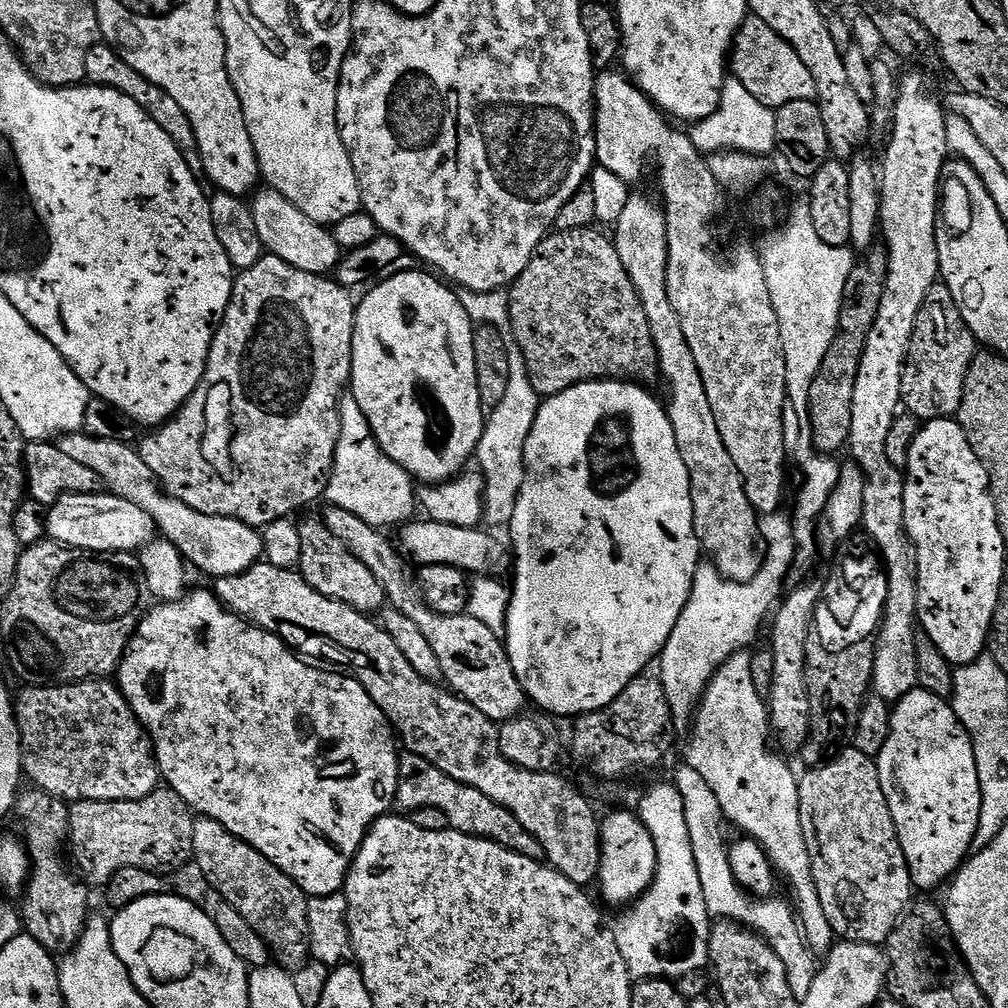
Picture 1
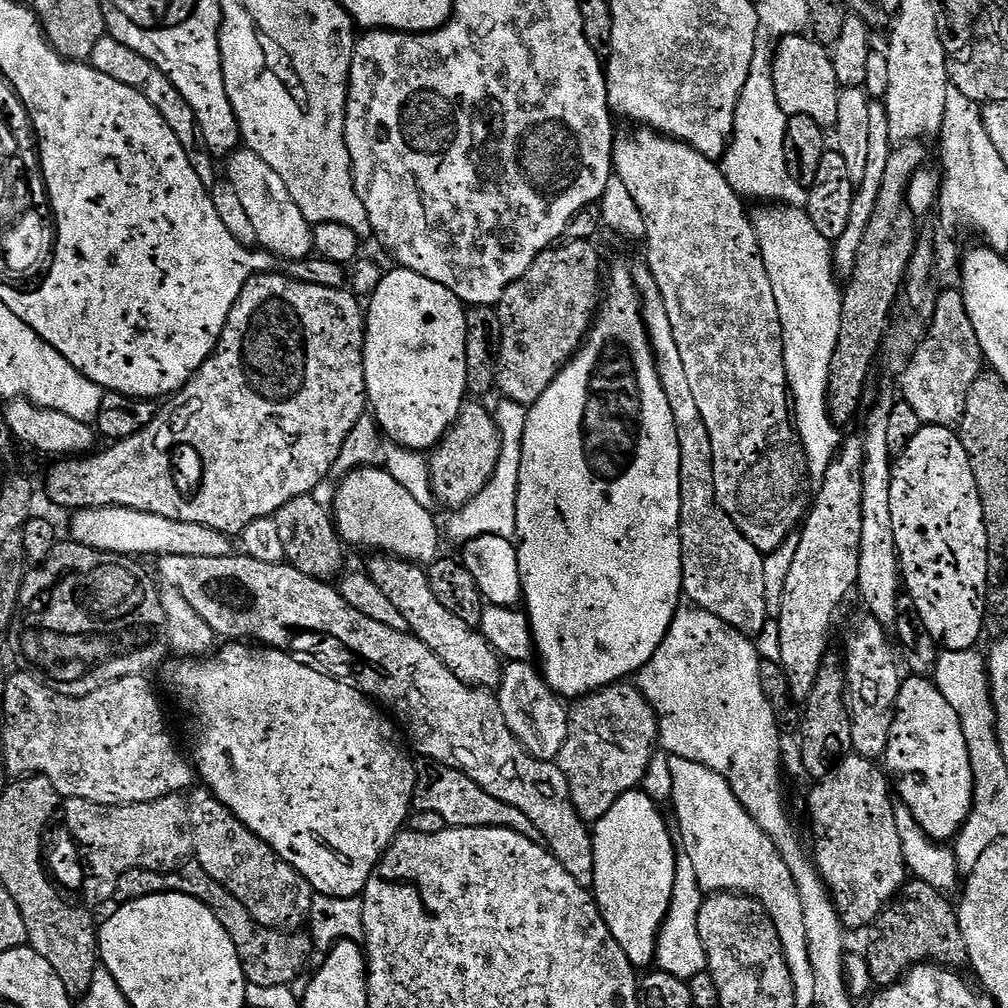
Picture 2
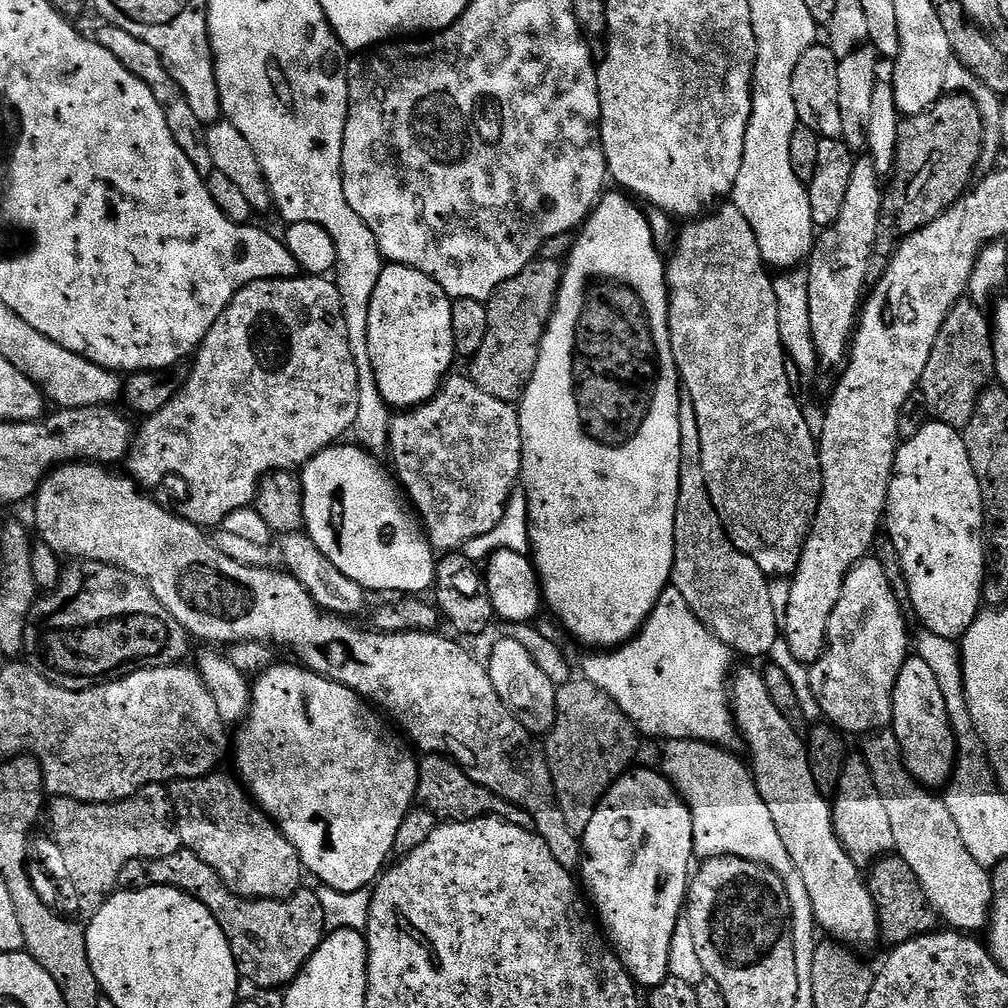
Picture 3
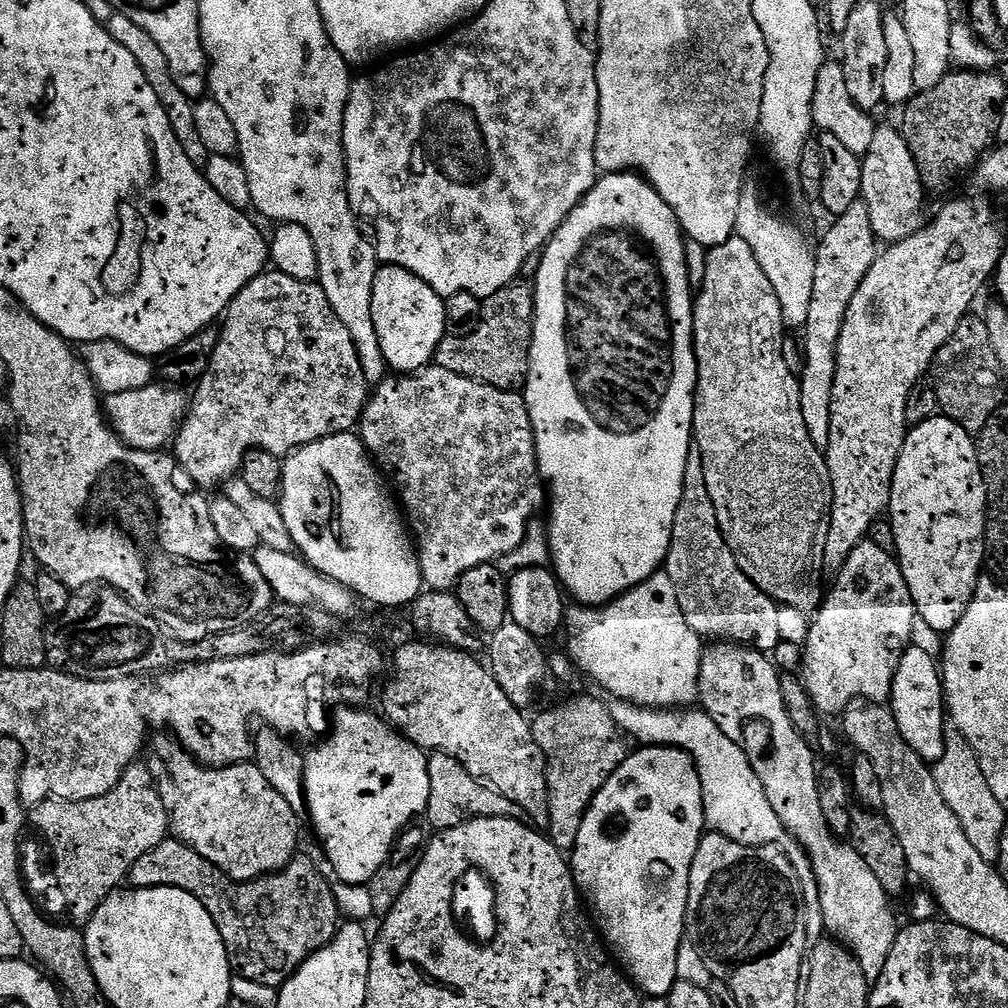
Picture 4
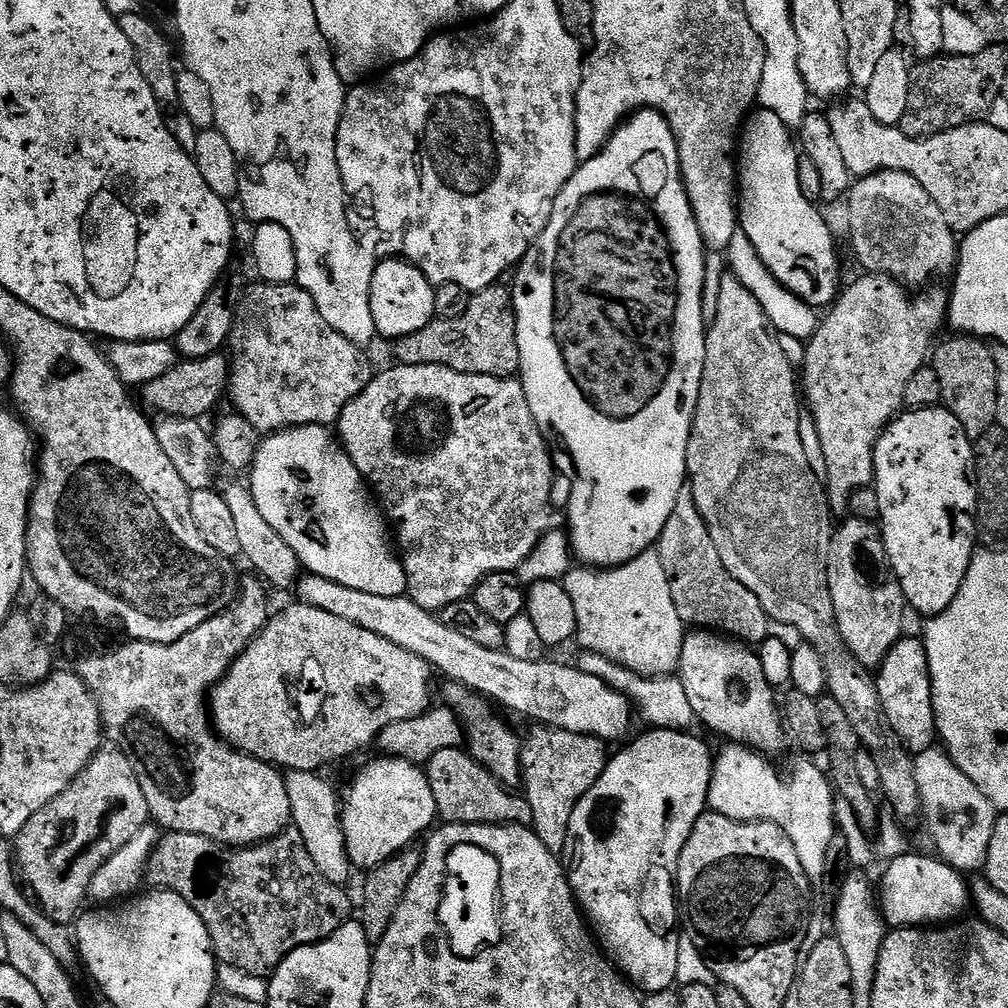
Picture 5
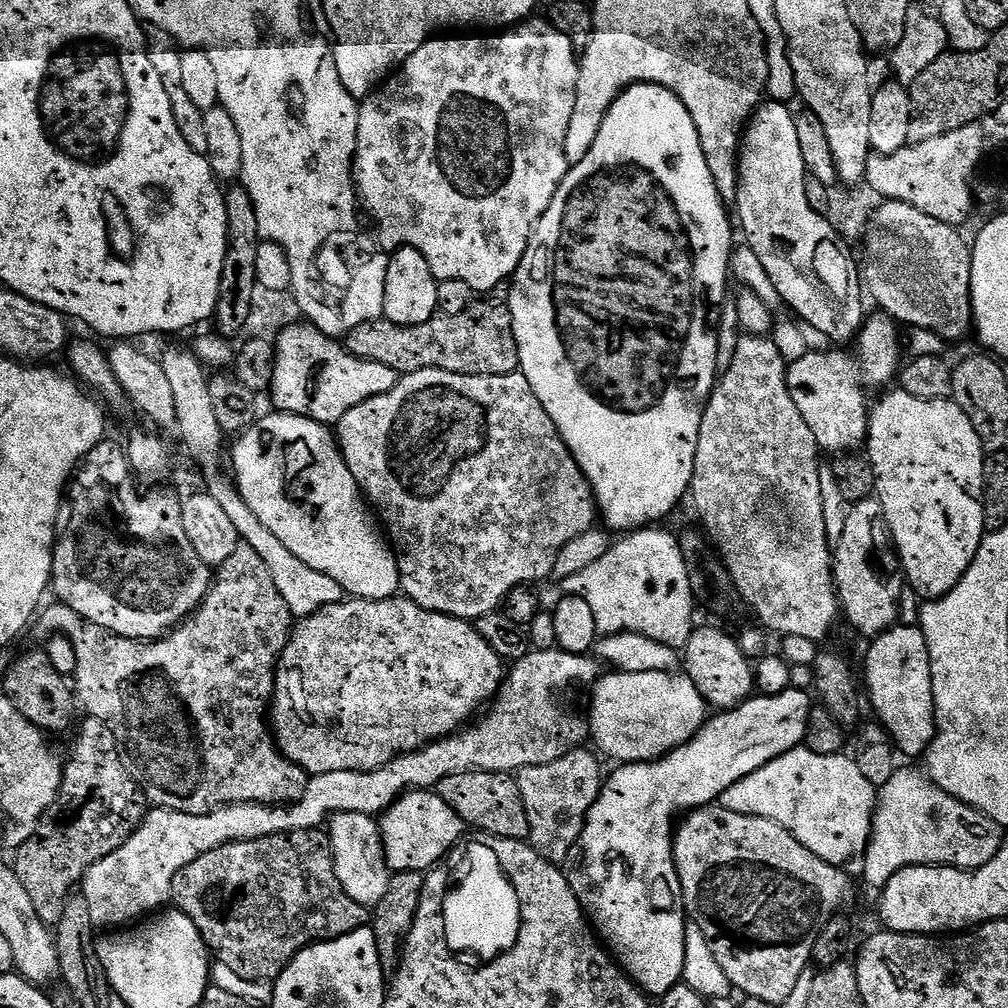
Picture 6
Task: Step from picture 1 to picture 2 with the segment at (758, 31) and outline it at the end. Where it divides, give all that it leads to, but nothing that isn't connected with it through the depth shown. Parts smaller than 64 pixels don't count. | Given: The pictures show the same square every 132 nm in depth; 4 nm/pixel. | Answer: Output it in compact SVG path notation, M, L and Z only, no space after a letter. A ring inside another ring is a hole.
M797 34L783 37L776 48L776 57L771 57L772 77L774 78L774 90L778 94L778 102L782 110L788 116L805 116L814 118L818 126L825 130L835 129L838 122L838 98L840 97L841 85L834 74L834 62L829 49L819 44L808 34Z

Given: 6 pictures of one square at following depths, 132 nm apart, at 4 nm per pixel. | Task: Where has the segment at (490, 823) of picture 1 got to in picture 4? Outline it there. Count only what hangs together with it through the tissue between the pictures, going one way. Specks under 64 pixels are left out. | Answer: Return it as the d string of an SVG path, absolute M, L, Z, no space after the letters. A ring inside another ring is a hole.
M433 752L428 756L428 773L430 774L430 798L426 809L426 818L432 823L436 832L445 832L454 826L462 826L478 818L506 818L519 824L528 824L526 810L510 798L506 798L498 790L474 778L454 758L441 752Z

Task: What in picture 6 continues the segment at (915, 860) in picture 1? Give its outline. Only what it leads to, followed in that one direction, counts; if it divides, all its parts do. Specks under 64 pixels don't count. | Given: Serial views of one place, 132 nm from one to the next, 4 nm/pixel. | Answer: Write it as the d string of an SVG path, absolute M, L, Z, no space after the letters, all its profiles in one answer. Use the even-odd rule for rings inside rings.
M893 626L875 637L864 660L864 680L872 699L875 719L892 738L901 753L923 757L936 736L936 707L930 670L930 650L924 632L918 626Z

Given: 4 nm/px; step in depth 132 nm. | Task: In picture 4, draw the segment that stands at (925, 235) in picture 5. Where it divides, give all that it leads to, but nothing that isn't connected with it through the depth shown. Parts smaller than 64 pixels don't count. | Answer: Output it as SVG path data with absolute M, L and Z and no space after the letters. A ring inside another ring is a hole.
M881 123L874 134L874 142L870 142L870 150L862 157L862 203L870 214L870 226L874 230L877 241L885 245L896 244L900 240L910 238L920 231L926 223L924 217L924 196L926 189L920 180L918 166L910 154L910 146L904 141L904 133L899 127L891 128Z

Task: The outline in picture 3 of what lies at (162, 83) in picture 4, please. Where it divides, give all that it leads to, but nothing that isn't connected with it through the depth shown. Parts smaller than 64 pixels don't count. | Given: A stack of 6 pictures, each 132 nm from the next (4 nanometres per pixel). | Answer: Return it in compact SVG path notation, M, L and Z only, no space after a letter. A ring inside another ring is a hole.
M105 23L103 27L94 33L96 43L101 44L110 54L114 54L114 58L118 58L118 62L122 62L122 66L126 66L126 70L130 70L130 74L134 74L134 78L138 78L142 82L146 82L146 86L150 86L150 94L154 94L154 98L158 98L158 106L162 106L162 114L166 114L166 126L170 126L170 134L174 134L174 142L178 142L182 154L186 154L186 158L190 158L194 170L198 170L200 176L205 178L211 176L216 171L216 167L210 158L210 146L206 146L204 137L206 125L198 122L198 117L194 115L194 109L190 106L190 102L186 102L186 94L182 94L182 86L178 86L178 82L174 82L174 78L168 67L162 62L158 50L154 50L154 46L146 46L146 42L142 42L142 38L134 38L134 34L130 34L118 26Z

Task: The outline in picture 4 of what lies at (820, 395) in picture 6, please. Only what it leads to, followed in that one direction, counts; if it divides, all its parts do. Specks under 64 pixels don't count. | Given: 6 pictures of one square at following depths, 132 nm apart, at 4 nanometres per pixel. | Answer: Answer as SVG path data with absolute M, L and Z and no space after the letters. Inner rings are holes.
M980 196L974 197L973 200L950 201L933 220L931 217L930 222L925 223L924 227L913 236L900 240L896 244L887 245L877 255L874 266L870 266L866 278L862 278L862 286L858 286L858 294L854 294L854 298L850 298L850 310L846 310L846 318L842 322L842 330L838 338L836 373L834 374L834 390L832 391L832 413L830 414L830 442L826 449L826 459L832 479L832 517L830 518L830 534L826 538L826 554L824 555L824 567L829 573L839 572L841 566L846 562L846 558L850 558L854 546L858 546L861 540L867 537L873 522L881 519L887 513L888 503L892 497L892 475L904 445L904 437L910 427L908 399L911 396L913 399L914 389L925 379L926 373L932 367L932 359L936 357L940 347L950 338L950 334L954 334L954 330L958 330L958 322L962 322L962 318L969 315L971 308L968 307L975 302L980 287L987 280L989 283L995 277L1000 260L1006 255L1004 232L1000 229L999 222L996 221L996 212L992 209L990 201L983 200L983 198L988 198Z

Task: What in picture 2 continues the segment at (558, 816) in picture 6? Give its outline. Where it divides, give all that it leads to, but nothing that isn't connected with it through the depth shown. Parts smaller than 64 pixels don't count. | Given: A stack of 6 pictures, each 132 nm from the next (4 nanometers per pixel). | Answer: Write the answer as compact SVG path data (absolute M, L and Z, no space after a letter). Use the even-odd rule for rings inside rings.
M632 682L609 684L573 704L558 763L577 814L586 822L595 822L622 793L641 787L640 779L648 772L652 751L658 748L659 726L654 709Z

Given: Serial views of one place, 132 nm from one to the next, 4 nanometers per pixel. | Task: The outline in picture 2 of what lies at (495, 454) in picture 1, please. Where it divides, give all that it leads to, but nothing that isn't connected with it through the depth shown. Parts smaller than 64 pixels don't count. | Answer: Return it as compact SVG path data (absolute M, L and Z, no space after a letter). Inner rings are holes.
M501 399L500 409L495 409L494 419L501 437L509 436L512 444L505 443L498 453L494 471L488 483L480 489L479 494L470 503L463 505L451 513L448 520L446 536L459 542L467 542L478 536L497 536L512 540L516 534L516 490L520 477L520 445L516 443L524 434L526 412L521 405L512 400Z

